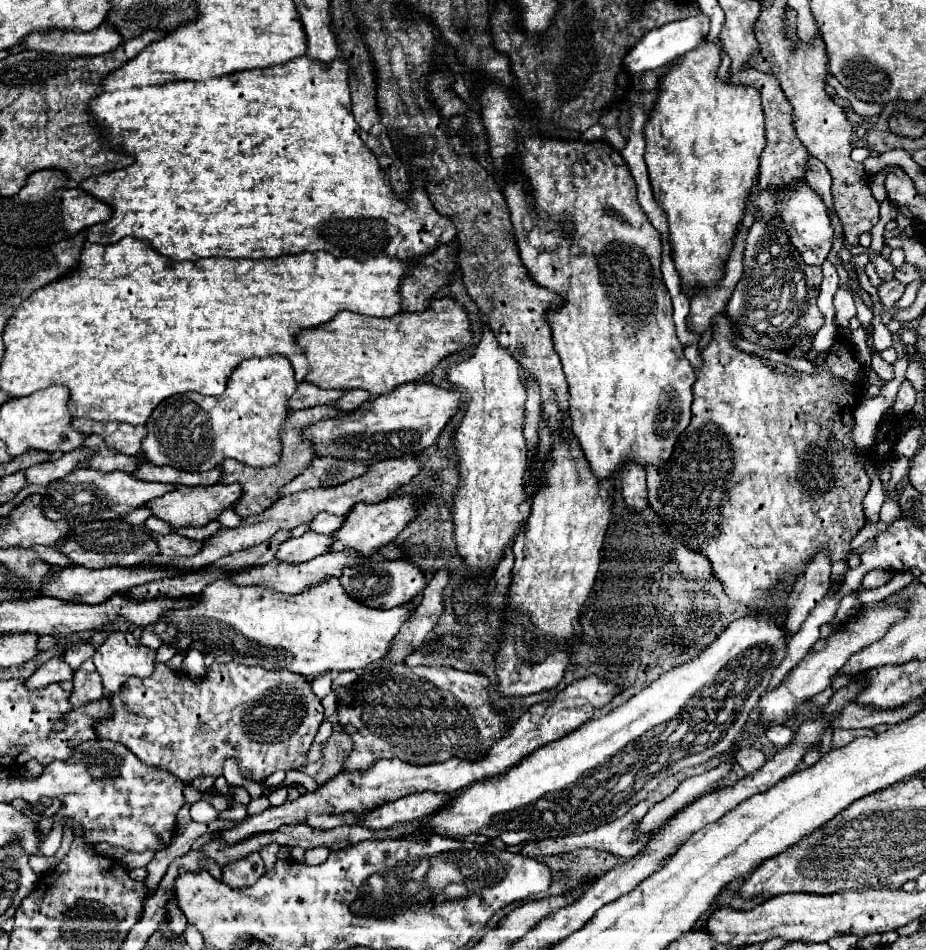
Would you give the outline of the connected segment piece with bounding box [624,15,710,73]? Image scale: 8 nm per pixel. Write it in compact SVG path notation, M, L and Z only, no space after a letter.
M696 15L696 17L688 17L688 19L682 19L682 21L672 21L672 23L666 23L658 29L650 29L646 35L644 35L644 41L640 39L638 45L632 49L632 53L628 53L624 57L624 67L628 73L638 73L638 71L648 71L648 69L658 69L670 61L674 61L674 57L694 49L706 35L708 35L708 29L710 29L710 21L706 15Z

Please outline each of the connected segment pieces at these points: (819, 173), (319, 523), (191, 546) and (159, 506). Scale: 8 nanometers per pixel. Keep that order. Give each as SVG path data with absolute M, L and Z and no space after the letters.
M808 157L808 167L806 167L806 181L812 185L812 189L816 189L816 193L820 193L826 209L830 213L836 213L832 207L832 193L830 193L830 173L828 169L816 159L816 157Z
M320 513L318 517L314 517L314 521L310 523L310 529L316 533L334 533L344 525L346 517L344 515L332 515L332 513Z
M168 533L168 535L154 535L160 545L160 553L166 557L190 557L196 555L202 549L202 541L186 539L178 533Z
M238 483L232 485L212 485L212 487L186 487L180 485L176 493L166 493L164 497L148 503L148 507L154 511L156 517L166 521L172 527L202 527L210 521L216 521L218 515L226 509L232 509L238 499L242 497L242 487Z

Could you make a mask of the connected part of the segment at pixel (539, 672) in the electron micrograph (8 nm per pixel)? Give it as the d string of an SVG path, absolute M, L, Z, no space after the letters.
M510 633L502 643L496 661L498 693L506 697L520 697L554 689L564 677L566 667L568 655L562 651L552 653L544 663L538 665L526 665L524 661L518 661L514 653L514 637Z

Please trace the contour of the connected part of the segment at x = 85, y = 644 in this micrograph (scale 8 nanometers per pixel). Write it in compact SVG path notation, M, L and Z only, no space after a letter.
M78 641L74 643L66 653L64 653L64 661L68 661L68 665L76 671L86 659L90 659L96 653L96 647L90 645L90 641Z

